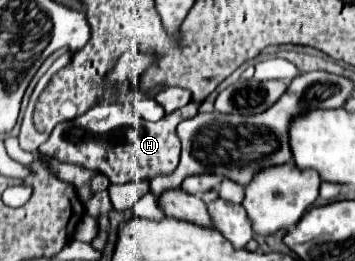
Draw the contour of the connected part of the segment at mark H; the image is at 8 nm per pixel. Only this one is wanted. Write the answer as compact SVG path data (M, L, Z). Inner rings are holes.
M191 100L181 110L163 116L159 122L145 122L139 118L131 104L95 104L85 114L61 122L53 128L49 140L41 144L39 152L65 162L83 166L93 172L105 174L113 184L125 184L131 180L151 180L159 174L171 174L179 164L181 142L177 138L177 124L199 112L199 102Z

